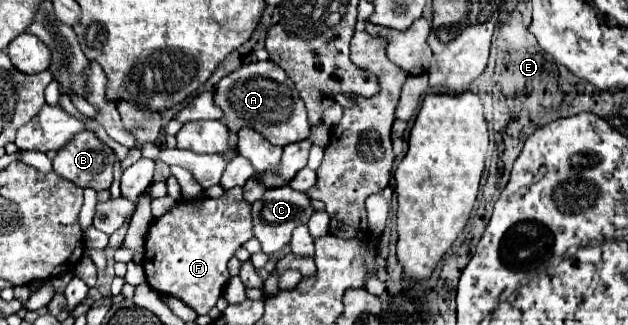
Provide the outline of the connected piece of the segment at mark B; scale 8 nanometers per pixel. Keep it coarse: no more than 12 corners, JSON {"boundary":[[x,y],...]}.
{"boundary":[[80,132],[52,160],[80,188],[112,184],[114,152]]}

